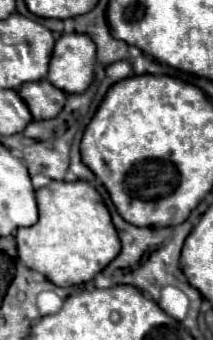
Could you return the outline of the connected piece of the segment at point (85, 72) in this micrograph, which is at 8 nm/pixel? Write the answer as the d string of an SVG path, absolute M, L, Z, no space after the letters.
M62 34L56 40L48 80L66 94L84 92L94 78L96 46L86 34Z

